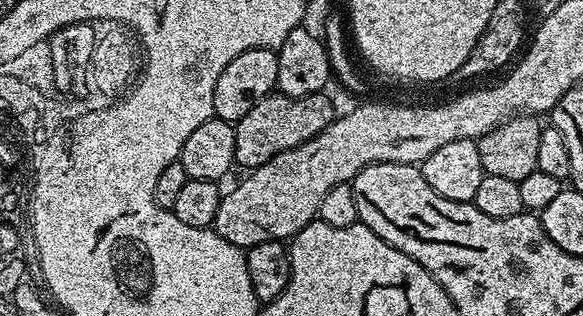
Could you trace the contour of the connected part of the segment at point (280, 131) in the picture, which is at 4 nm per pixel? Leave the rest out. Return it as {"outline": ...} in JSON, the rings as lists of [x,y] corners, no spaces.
{"outline":[[[274,91],[269,96],[259,99],[247,115],[235,125],[235,162],[238,166],[246,165],[252,171],[266,165],[275,155],[283,151],[291,151],[303,143],[307,143],[319,131],[323,131],[334,119],[332,105],[322,92],[288,97],[285,93]]]}

